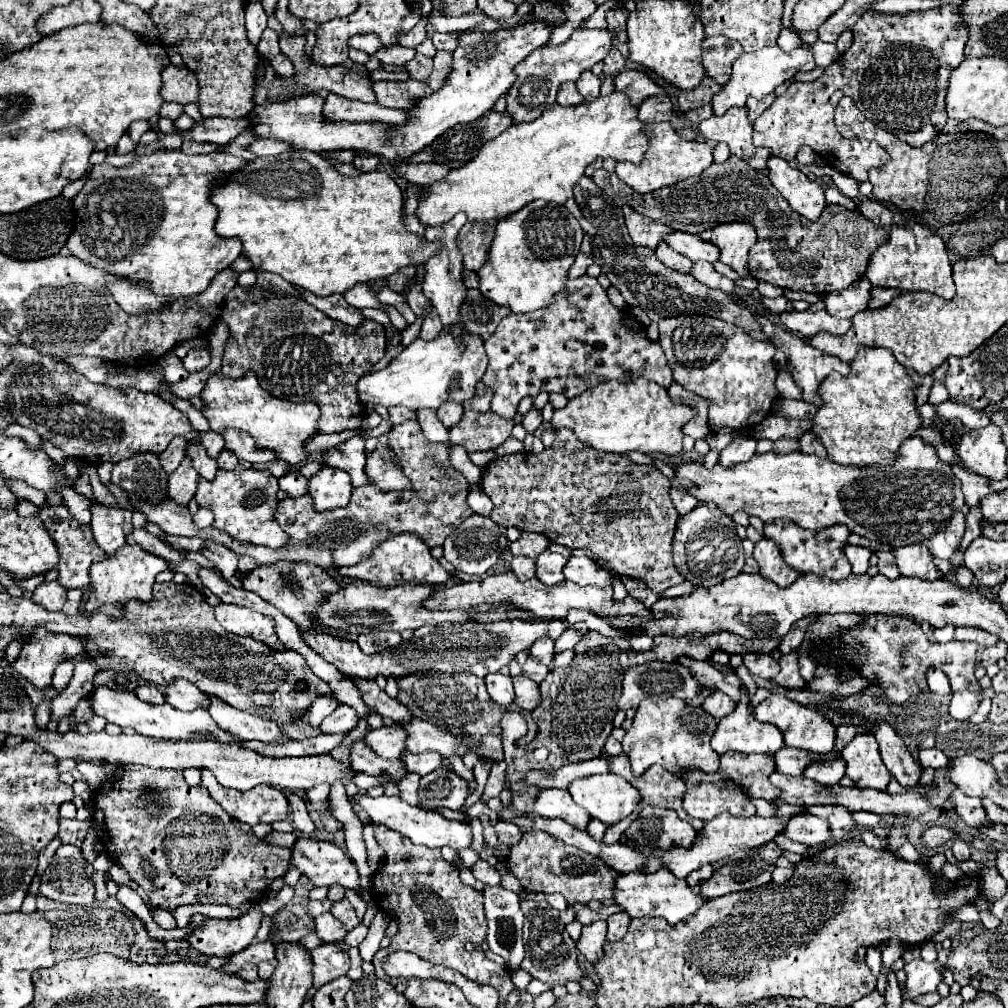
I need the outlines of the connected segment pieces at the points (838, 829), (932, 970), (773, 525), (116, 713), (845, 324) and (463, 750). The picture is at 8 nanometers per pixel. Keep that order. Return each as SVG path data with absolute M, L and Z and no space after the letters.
M842 805L810 807L810 811L812 811L812 815L818 815L830 823L836 843L844 843L848 839L848 835L856 829L856 821L852 819L852 813Z
M914 959L904 965L906 971L906 993L902 995L904 999L918 997L922 993L932 993L936 991L938 983L942 981L942 963L940 961L924 961L924 959Z
M774 519L764 523L764 537L774 541L780 547L784 563L798 573L814 573L828 579L842 579L850 575L850 563L844 555L844 545L848 541L850 531L846 527L828 527L826 531L806 531L788 519Z
M98 687L92 693L92 709L96 715L104 717L108 723L114 723L118 727L132 727L136 733L146 735L146 737L154 737L154 739L170 739L170 741L216 741L216 743L226 743L226 745L238 745L240 739L232 737L230 733L226 733L224 729L220 729L210 713L206 709L196 709L190 713L178 711L166 703L162 705L150 705L140 701L134 693L126 693L126 691L114 691L108 687Z
M824 301L810 305L806 311L780 313L780 319L792 333L800 333L802 337L812 337L820 331L830 335L844 335L850 329L850 319L834 319L832 315L826 315Z
M424 671L408 677L400 677L398 681L398 701L408 707L412 715L426 719L438 727L452 731L456 737L470 737L472 743L468 747L456 747L458 755L464 757L468 751L476 751L482 759L502 761L502 735L500 735L500 719L508 711L494 703L484 687L484 679L474 673L446 673L446 671Z

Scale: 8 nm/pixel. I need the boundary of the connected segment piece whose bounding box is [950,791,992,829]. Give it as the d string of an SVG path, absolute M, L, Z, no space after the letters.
M954 791L950 795L950 799L956 803L956 813L964 819L966 825L970 825L974 829L992 825L992 821L988 819L988 815L982 807L982 801L978 797L968 797L968 795L962 795L962 791Z

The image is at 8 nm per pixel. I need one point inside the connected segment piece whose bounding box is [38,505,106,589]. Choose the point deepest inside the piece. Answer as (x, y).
(77, 549)

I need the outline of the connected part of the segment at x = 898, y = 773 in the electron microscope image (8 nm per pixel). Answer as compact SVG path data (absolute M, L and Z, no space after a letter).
M880 723L876 727L876 739L880 743L884 765L890 769L892 777L906 789L918 787L920 777L922 777L922 767L912 757L902 737L888 723Z

